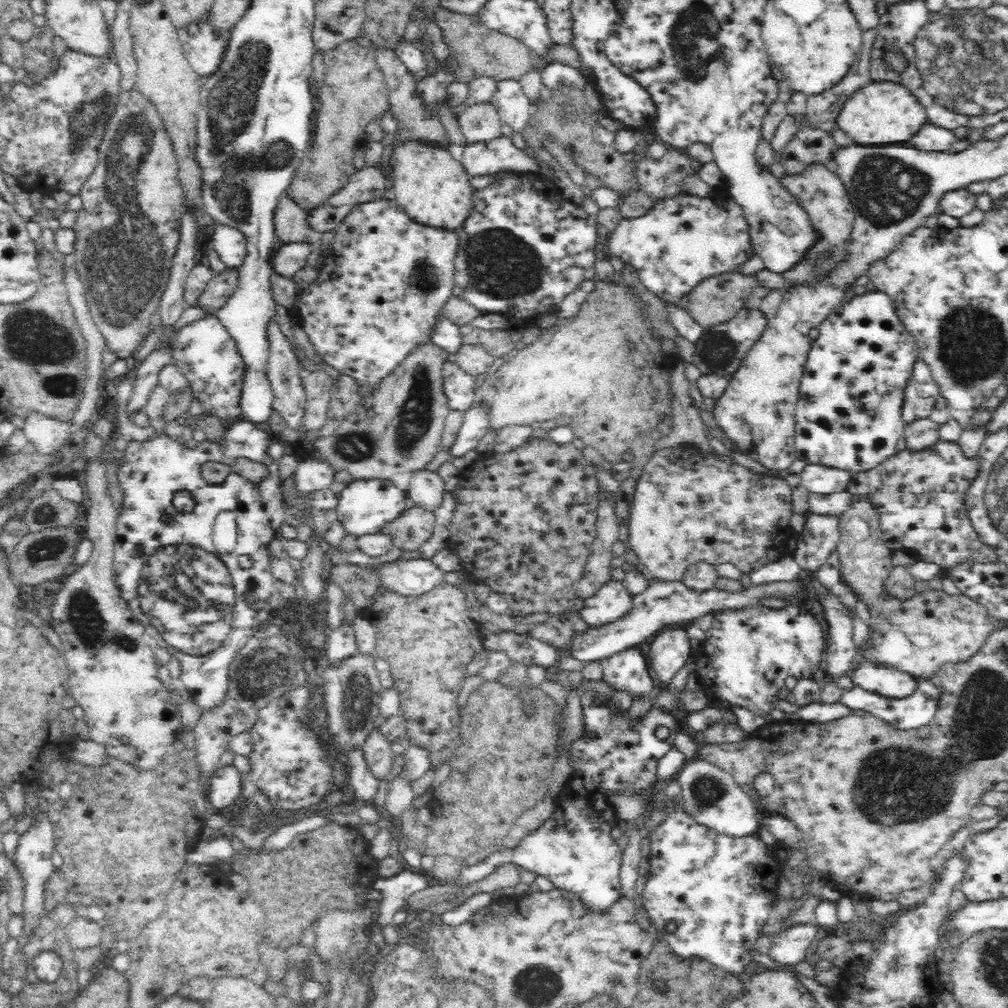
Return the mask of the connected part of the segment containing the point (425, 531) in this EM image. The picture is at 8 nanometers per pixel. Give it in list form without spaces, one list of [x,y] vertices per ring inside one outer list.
[[[416,505],[387,522],[385,532],[403,549],[417,549],[433,534],[434,513]]]

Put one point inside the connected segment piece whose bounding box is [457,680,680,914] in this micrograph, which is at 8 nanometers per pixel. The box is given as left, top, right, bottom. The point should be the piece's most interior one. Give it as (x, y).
(574, 849)

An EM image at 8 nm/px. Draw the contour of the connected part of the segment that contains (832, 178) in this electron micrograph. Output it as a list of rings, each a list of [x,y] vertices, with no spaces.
[[[821,164],[808,166],[802,174],[784,176],[782,184],[800,200],[800,205],[808,211],[814,225],[823,235],[810,254],[804,258],[803,263],[796,264],[796,267],[788,270],[783,276],[788,286],[800,282],[816,282],[828,274],[845,255],[845,246],[849,243],[849,232],[853,229],[852,223],[855,217],[853,206],[850,204],[851,198],[843,180]]]

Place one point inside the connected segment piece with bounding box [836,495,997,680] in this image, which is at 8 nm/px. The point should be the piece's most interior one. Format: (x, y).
(916, 635)

